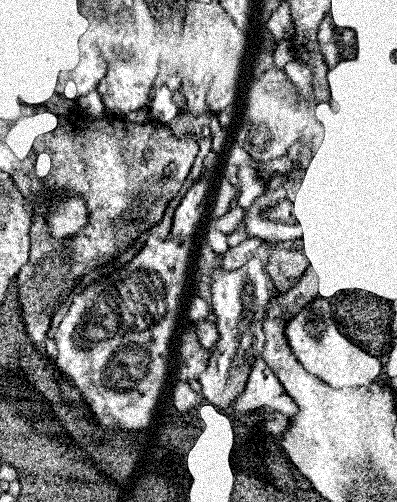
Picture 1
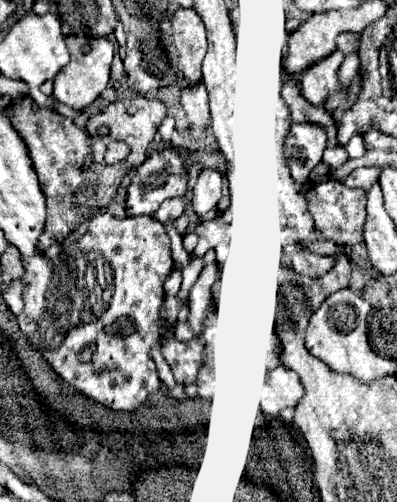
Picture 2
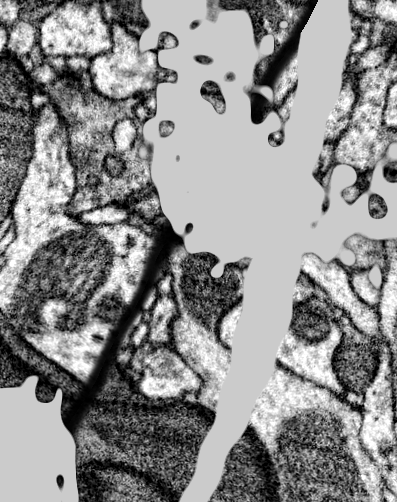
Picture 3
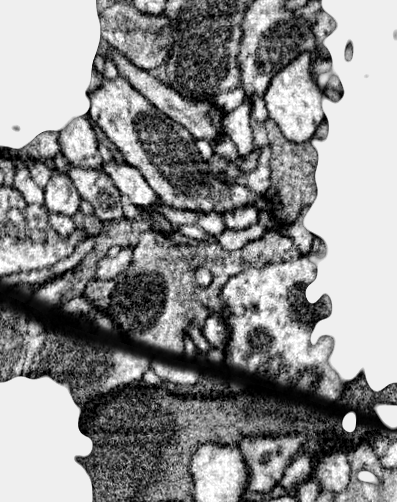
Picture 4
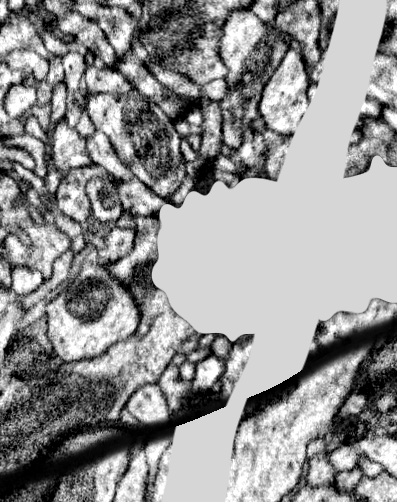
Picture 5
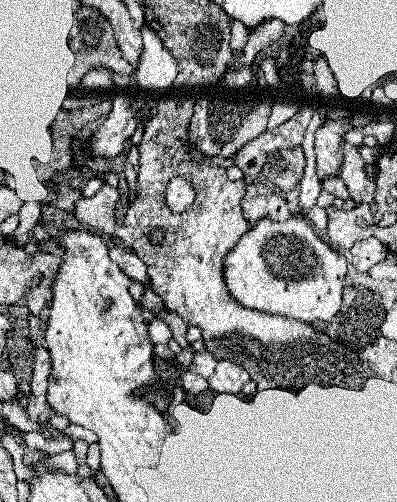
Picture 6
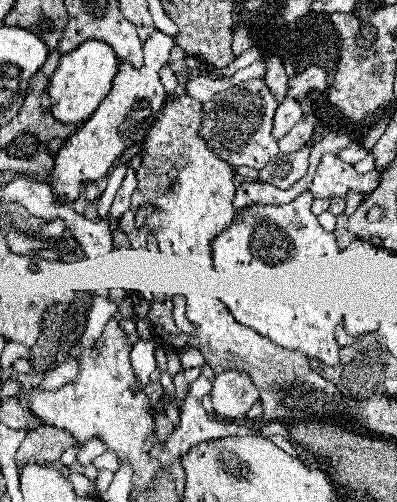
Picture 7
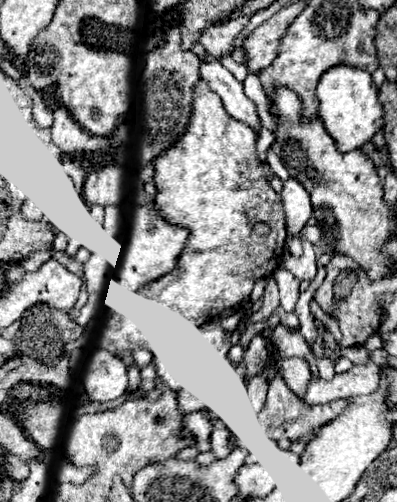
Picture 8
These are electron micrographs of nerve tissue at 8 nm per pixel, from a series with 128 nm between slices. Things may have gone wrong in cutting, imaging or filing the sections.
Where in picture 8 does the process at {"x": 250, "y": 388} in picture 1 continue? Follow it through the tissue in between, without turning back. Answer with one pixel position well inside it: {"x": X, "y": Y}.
{"x": 103, "y": 378}

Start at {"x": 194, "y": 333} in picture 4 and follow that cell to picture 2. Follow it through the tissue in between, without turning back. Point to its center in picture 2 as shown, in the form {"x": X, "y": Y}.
{"x": 292, "y": 221}

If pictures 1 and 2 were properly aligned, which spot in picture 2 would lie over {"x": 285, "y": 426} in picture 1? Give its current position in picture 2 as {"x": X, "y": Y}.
{"x": 309, "y": 430}

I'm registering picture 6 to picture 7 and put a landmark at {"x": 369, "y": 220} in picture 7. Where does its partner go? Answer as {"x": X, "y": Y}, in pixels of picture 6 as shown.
{"x": 370, "y": 218}

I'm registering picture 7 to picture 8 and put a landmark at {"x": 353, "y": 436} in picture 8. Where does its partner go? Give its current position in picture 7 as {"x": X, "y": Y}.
{"x": 30, "y": 458}

